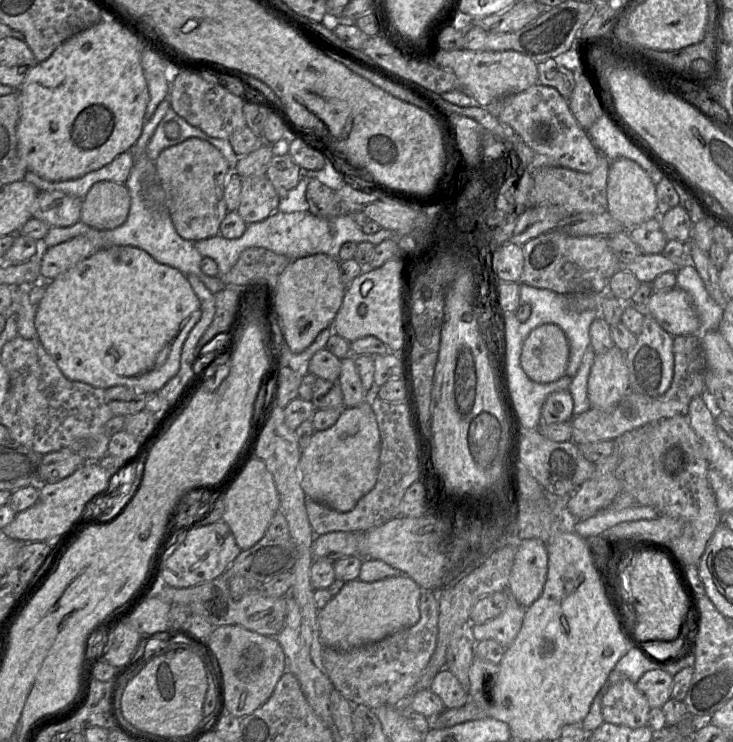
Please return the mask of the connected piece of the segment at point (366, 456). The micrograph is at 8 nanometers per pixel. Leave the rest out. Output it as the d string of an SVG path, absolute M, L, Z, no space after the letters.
M369 400L357 407L342 408L337 422L323 431L315 431L308 446L302 450L299 467L302 490L307 498L325 504L339 512L352 510L357 502L371 491L377 481L381 449L376 416Z

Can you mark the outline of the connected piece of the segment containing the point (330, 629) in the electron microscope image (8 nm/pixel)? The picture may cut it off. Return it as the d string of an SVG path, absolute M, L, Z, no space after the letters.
M388 577L375 582L358 579L345 582L340 592L317 613L324 646L350 650L371 644L415 625L420 619L422 588L411 577Z

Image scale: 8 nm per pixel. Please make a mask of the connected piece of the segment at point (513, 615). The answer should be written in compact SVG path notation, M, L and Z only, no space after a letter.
M508 593L505 610L496 618L480 625L471 626L476 642L495 640L505 647L510 646L518 635L526 608Z

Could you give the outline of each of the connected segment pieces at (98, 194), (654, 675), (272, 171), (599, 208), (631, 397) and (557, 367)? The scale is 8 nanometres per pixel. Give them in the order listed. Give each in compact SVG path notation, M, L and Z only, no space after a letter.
M100 181L83 198L80 221L98 230L113 230L126 221L129 209L125 184Z
M662 669L647 671L636 683L648 700L650 708L662 708L671 698L673 677Z
M289 153L274 155L266 171L266 176L278 194L287 193L301 180L302 169L293 162Z
M599 152L599 164L590 173L583 173L560 166L544 166L532 170L534 186L531 190L531 206L552 203L563 206L570 214L604 213L608 211L607 179L610 160Z
M686 334L673 339L674 372L669 389L658 397L648 397L629 390L626 395L612 408L598 410L590 408L574 416L571 420L572 438L576 444L614 440L622 434L650 423L677 415L688 416L691 400L707 395L705 389L706 358L701 345L700 336Z
M556 324L534 328L523 342L520 365L534 382L550 383L565 375L569 358L569 343Z

